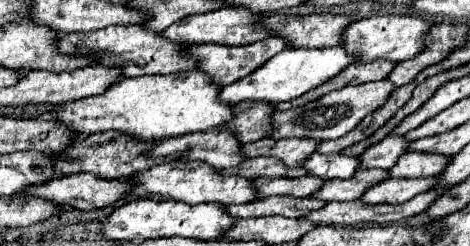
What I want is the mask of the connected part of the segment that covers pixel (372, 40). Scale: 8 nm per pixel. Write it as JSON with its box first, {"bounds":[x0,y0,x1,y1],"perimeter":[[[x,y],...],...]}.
{"bounds":[342,16,430,62],"perimeter":[[[376,16],[368,20],[352,22],[342,32],[342,48],[350,52],[350,56],[358,56],[356,62],[366,60],[408,60],[416,56],[424,46],[424,36],[430,28],[430,20],[424,20],[422,16]]]}

